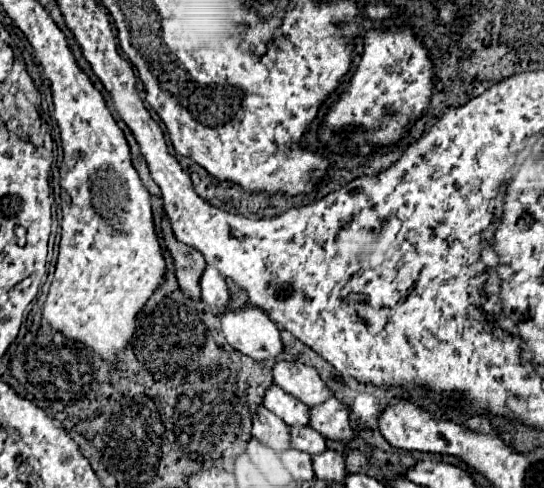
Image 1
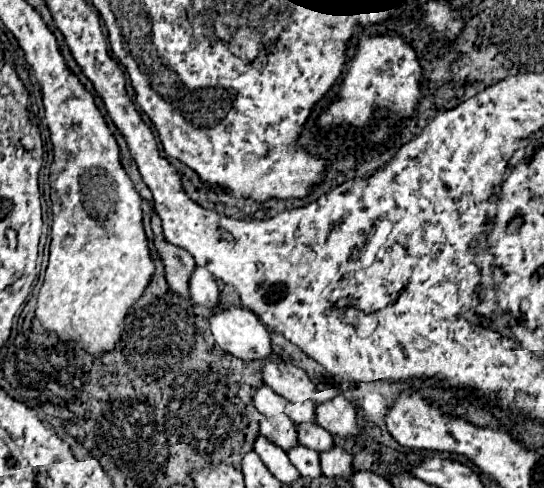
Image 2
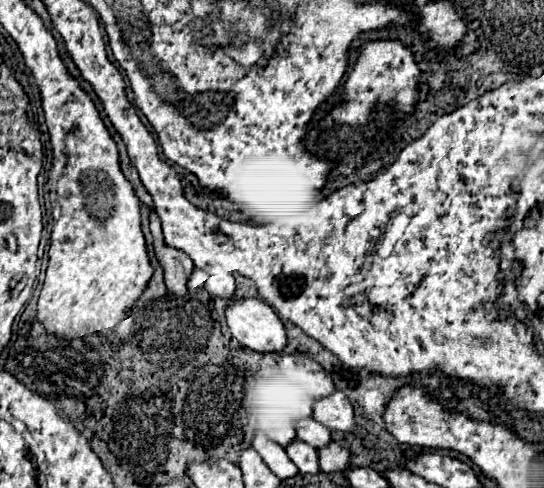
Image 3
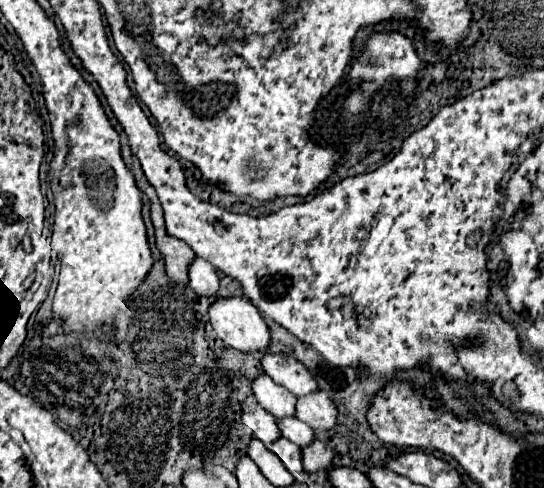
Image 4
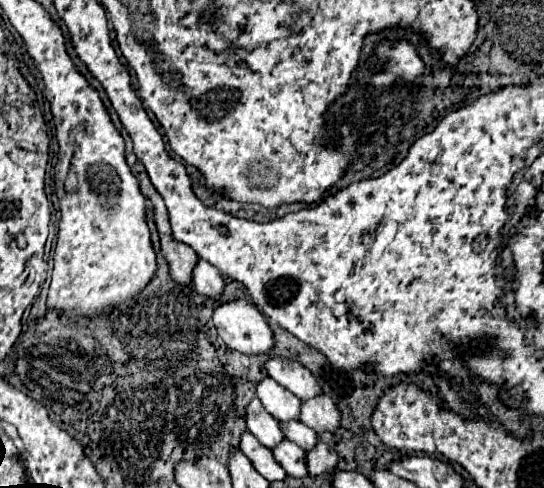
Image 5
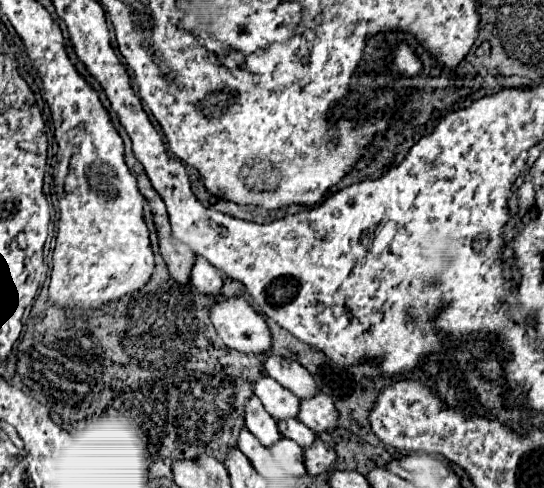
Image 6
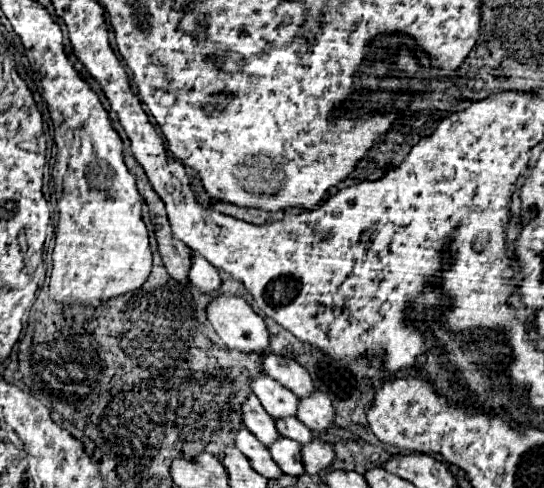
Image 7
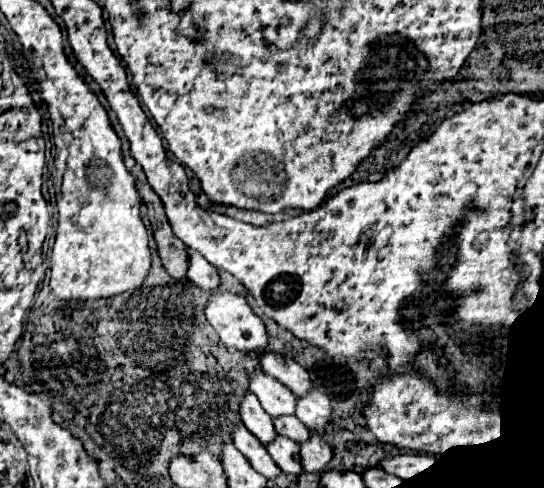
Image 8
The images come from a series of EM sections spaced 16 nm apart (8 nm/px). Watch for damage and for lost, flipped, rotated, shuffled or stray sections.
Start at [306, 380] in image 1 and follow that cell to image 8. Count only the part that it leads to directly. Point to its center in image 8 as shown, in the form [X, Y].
[290, 375]

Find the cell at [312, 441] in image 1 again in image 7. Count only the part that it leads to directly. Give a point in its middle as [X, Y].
[293, 428]

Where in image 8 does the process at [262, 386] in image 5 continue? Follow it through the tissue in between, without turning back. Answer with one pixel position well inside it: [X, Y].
[276, 401]

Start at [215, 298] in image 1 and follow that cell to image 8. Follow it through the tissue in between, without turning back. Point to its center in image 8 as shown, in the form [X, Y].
[206, 277]

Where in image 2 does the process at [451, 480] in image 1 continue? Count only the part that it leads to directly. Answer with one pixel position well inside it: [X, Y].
[459, 480]

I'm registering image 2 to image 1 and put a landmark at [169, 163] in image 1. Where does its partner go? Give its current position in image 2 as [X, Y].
[160, 165]

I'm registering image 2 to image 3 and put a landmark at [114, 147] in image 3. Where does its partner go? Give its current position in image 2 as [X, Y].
[114, 144]

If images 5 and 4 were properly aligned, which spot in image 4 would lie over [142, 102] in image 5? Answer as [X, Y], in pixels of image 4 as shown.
[136, 97]

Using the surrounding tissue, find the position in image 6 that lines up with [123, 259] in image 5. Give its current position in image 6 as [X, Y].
[123, 259]

